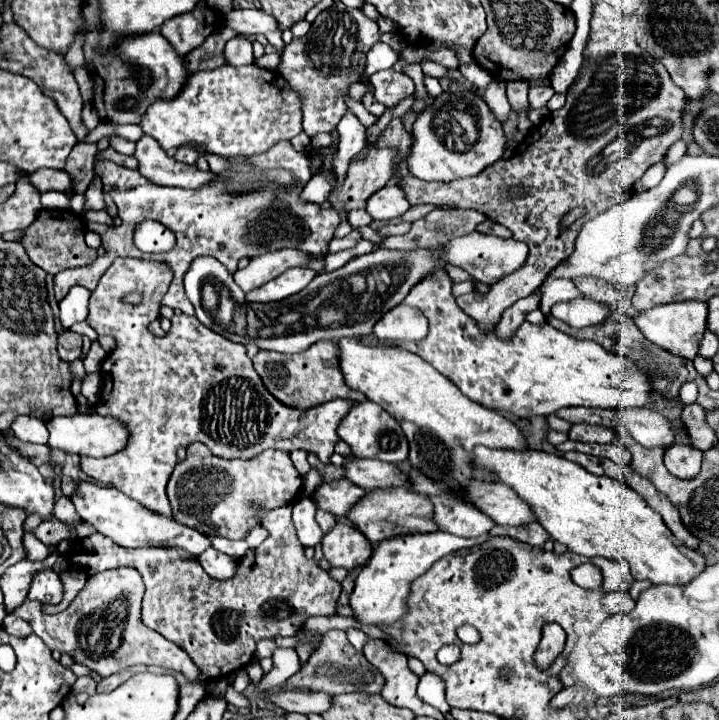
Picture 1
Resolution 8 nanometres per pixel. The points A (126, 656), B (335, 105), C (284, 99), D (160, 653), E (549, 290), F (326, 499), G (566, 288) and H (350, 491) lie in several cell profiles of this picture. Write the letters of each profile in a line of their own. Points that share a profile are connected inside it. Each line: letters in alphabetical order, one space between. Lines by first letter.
A D
B
C
E G
F H

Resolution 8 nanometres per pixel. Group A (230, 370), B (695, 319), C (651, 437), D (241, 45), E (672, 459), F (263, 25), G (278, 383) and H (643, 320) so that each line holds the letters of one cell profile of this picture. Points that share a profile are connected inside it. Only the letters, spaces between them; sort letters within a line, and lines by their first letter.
A
B H
C
D
E
F
G

